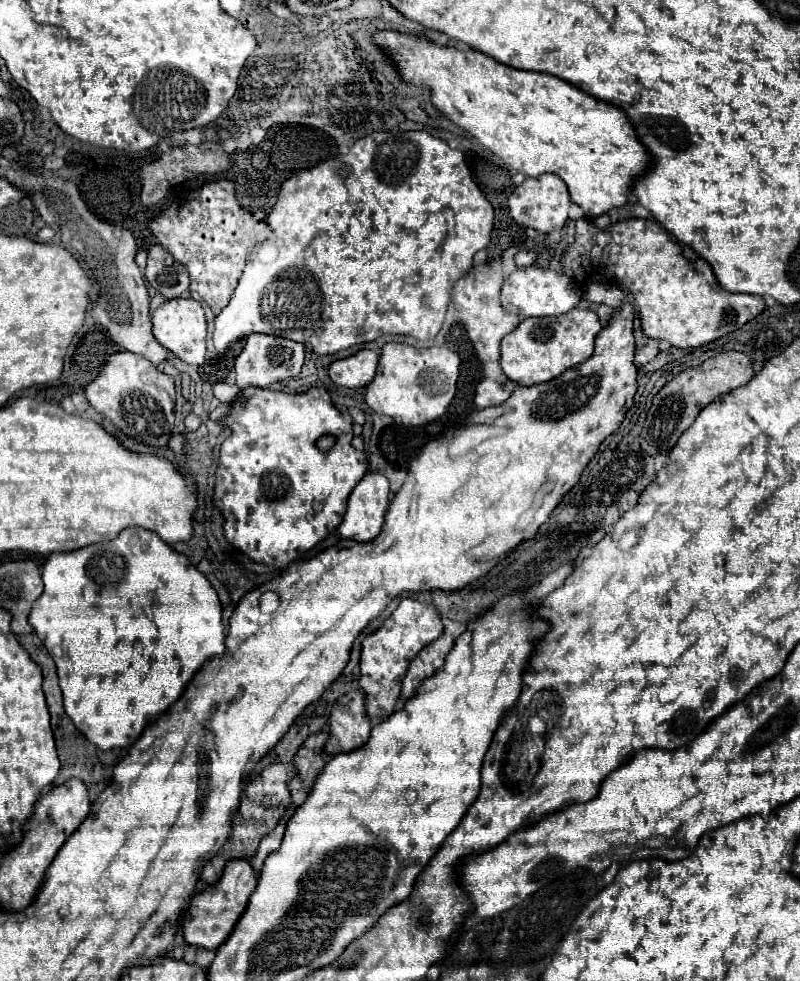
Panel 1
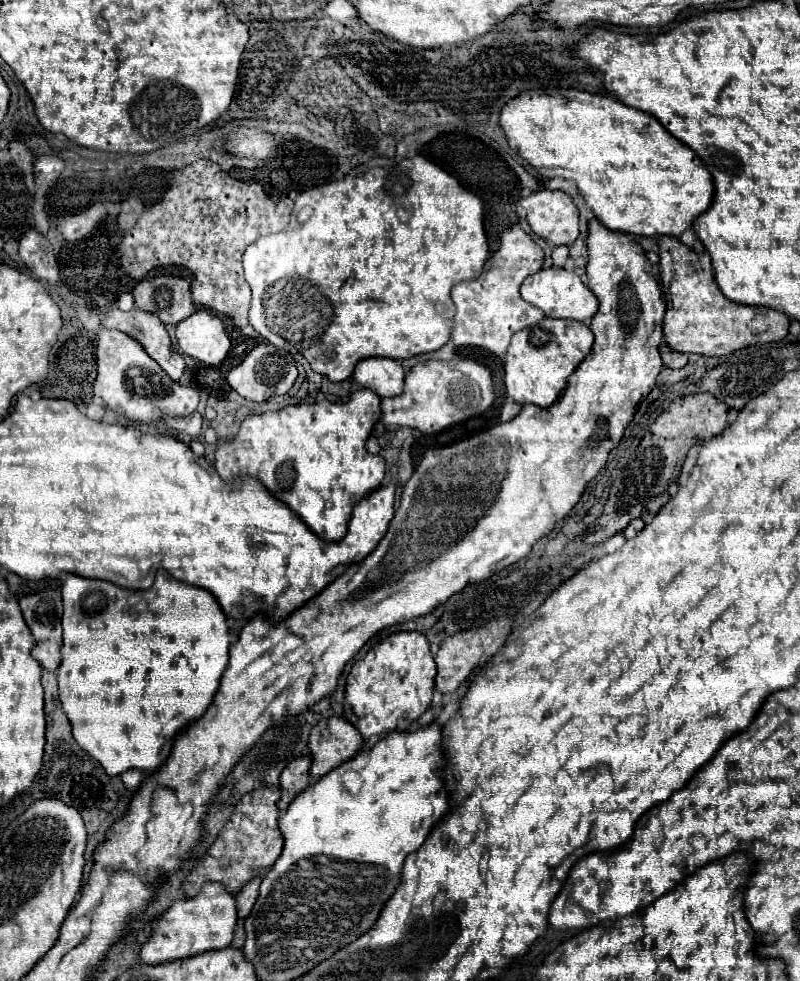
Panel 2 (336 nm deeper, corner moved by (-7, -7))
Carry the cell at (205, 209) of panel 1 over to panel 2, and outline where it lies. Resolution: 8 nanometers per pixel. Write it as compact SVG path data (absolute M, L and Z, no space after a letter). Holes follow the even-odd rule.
M201 158L181 170L171 172L169 184L171 188L165 192L163 200L153 206L147 206L137 224L125 232L123 242L119 246L123 270L131 278L141 280L155 266L185 266L193 272L191 298L195 304L227 314L235 320L245 320L249 312L251 290L243 278L241 256L245 248L259 236L281 232L283 228L287 228L294 202L288 196L276 202L265 198L261 184L235 180L209 158Z

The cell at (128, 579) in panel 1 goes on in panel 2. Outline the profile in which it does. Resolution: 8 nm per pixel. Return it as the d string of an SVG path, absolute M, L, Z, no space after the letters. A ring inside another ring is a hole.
M163 570L157 572L155 584L147 590L127 590L107 580L69 574L61 594L63 648L57 668L59 700L73 726L77 744L99 760L109 776L121 774L127 768L153 772L169 756L177 730L201 718L217 694L229 658L229 626L219 602L205 588L173 580Z

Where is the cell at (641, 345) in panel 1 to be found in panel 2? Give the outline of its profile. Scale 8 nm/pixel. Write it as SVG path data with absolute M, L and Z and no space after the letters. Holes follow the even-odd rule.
M665 342L659 344L659 354L663 358L663 366L667 366L667 368L683 368L687 364L687 356L671 350Z

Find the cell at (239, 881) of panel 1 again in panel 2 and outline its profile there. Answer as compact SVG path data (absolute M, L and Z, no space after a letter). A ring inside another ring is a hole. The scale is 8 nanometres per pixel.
M209 882L195 898L175 902L161 916L157 928L151 934L151 940L141 948L141 960L145 964L165 964L211 950L223 950L233 942L237 920L239 916L235 910L235 894L227 892L223 884Z

